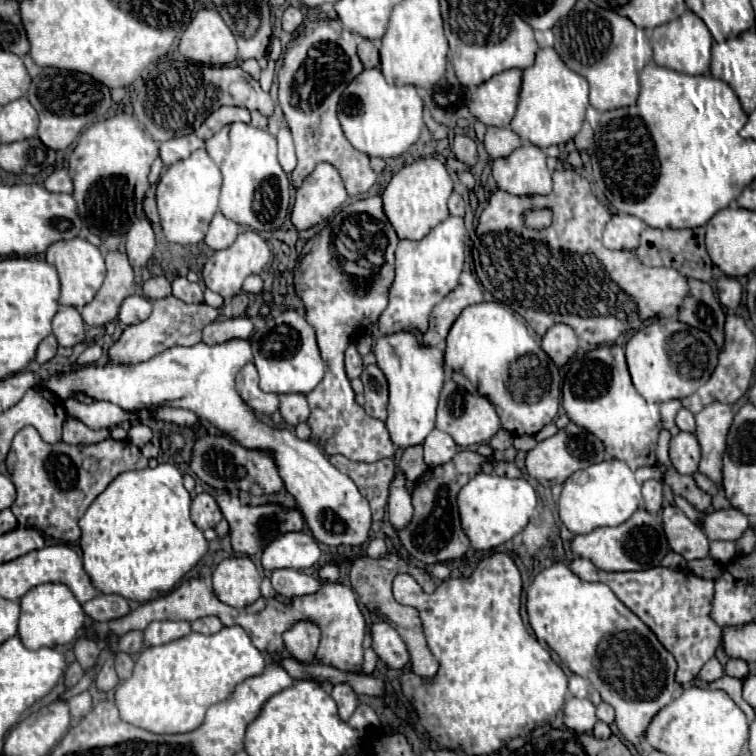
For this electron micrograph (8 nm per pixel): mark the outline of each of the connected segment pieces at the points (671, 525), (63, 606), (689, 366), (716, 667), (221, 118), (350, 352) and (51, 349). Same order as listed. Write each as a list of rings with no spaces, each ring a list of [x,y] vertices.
[[[666,504],[662,510],[664,532],[670,548],[684,556],[686,560],[706,558],[708,556],[708,540],[698,524],[688,520],[684,512],[672,504]]]
[[[40,584],[20,600],[20,606],[22,614],[18,622],[18,636],[30,650],[38,650],[44,646],[54,648],[74,642],[86,620],[80,602],[74,598],[72,590],[66,584]]]
[[[680,320],[650,324],[638,330],[624,348],[632,384],[646,402],[668,402],[694,394],[710,378],[718,362],[718,346],[712,336]]]
[[[710,658],[708,662],[706,662],[706,666],[702,668],[702,672],[698,674],[698,680],[700,682],[712,682],[712,680],[718,680],[718,678],[722,678],[724,676],[724,668],[722,668],[722,664],[718,662],[718,658]]]
[[[222,106],[204,120],[204,124],[198,128],[196,136],[202,140],[208,140],[222,126],[232,124],[232,122],[250,122],[250,112],[246,108],[238,108],[238,106]]]
[[[350,344],[348,350],[346,350],[346,374],[348,374],[348,378],[356,378],[356,376],[362,374],[362,370],[364,370],[362,356],[358,354],[356,346]]]
[[[50,334],[48,338],[44,338],[44,340],[40,342],[40,346],[38,346],[38,350],[36,350],[36,362],[44,364],[44,362],[48,362],[50,358],[54,358],[56,348],[58,348],[58,342],[56,342],[56,338]]]

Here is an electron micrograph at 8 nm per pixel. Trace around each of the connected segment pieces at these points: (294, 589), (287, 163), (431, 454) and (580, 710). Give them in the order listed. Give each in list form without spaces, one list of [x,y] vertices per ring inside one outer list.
[[[274,570],[270,574],[272,586],[278,594],[284,594],[288,598],[296,598],[296,596],[304,596],[304,594],[314,594],[320,590],[322,580],[308,576],[304,572],[298,570]]]
[[[282,128],[278,132],[278,162],[286,174],[290,174],[296,168],[296,154],[292,144],[292,134],[288,128]]]
[[[434,428],[430,432],[430,436],[424,440],[424,462],[430,468],[446,464],[448,460],[454,458],[456,452],[458,452],[456,442],[446,432],[442,432],[438,428]]]
[[[568,698],[566,706],[564,706],[564,724],[582,734],[582,732],[590,732],[596,724],[596,706],[590,700],[580,700],[580,698]]]

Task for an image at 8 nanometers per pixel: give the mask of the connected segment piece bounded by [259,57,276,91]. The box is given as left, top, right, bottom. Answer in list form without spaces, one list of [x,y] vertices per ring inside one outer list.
[[[268,57],[268,65],[266,69],[262,71],[259,79],[260,86],[264,91],[269,91],[273,84],[275,67],[275,62]]]

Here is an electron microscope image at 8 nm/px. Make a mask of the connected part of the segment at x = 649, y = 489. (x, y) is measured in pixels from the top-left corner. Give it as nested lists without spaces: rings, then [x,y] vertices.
[[[646,480],[642,484],[642,496],[644,496],[644,508],[656,516],[662,508],[662,480]]]

